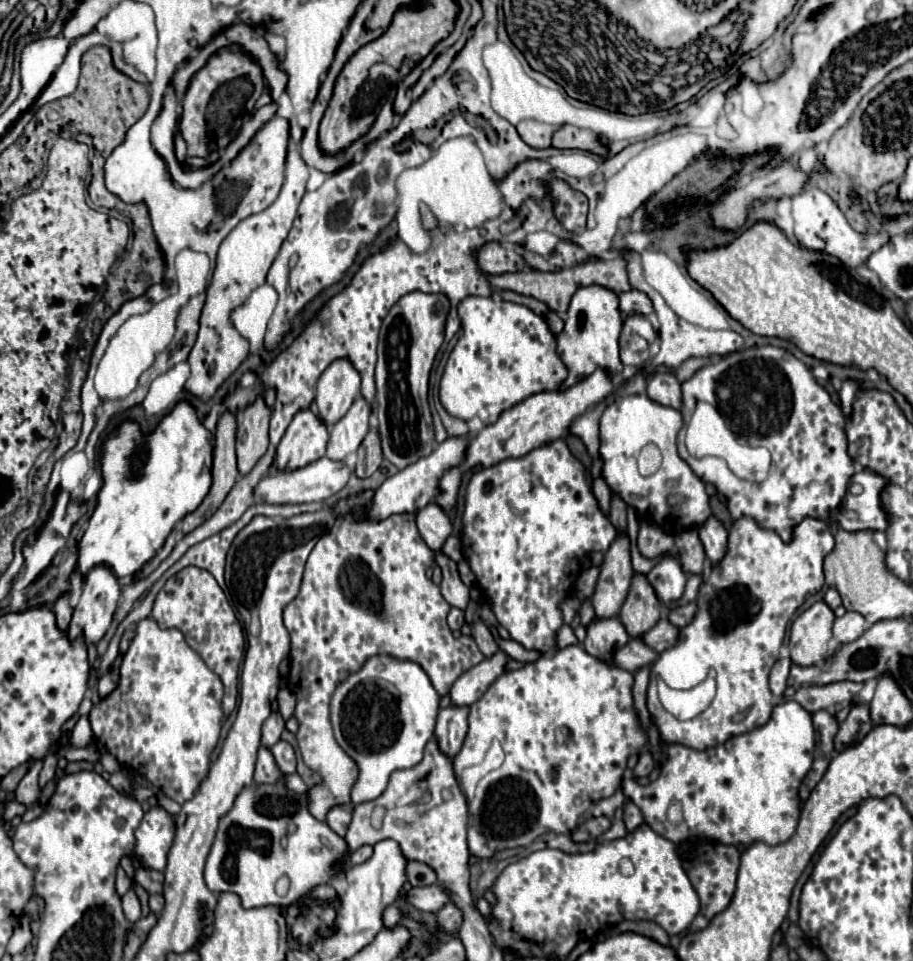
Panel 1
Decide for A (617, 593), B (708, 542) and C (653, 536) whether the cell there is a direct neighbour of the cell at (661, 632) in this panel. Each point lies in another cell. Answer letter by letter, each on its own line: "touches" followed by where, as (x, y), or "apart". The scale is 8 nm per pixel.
A: apart
B: apart
C: apart

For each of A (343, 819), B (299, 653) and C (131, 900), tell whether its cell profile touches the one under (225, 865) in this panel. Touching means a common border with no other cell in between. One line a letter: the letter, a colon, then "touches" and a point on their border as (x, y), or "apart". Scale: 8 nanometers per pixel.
A: touches (333, 830)
B: touches (312, 814)
C: apart

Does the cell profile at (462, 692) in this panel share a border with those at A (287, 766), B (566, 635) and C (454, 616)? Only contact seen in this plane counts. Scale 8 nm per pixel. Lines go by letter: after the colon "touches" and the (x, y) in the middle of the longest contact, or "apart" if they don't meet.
A: apart
B: apart
C: apart

